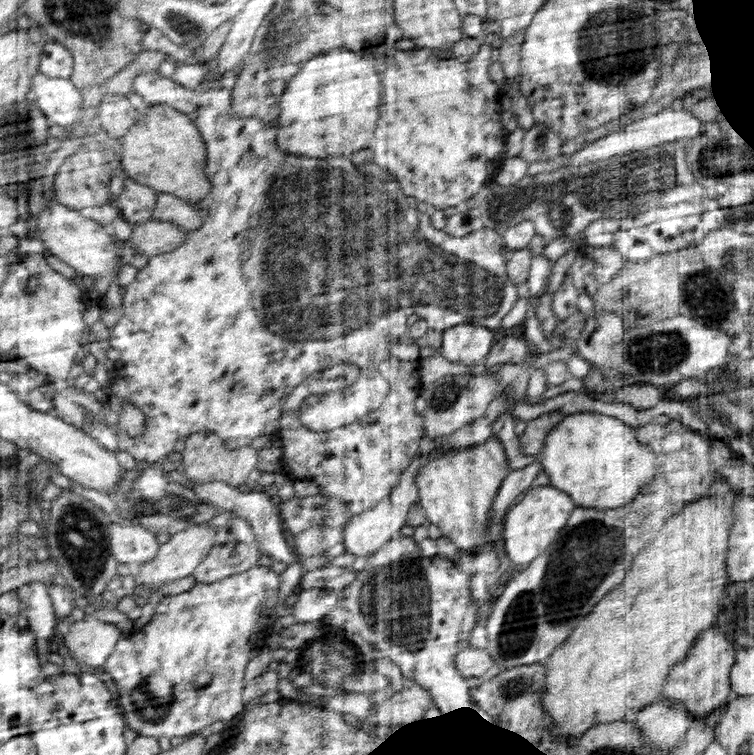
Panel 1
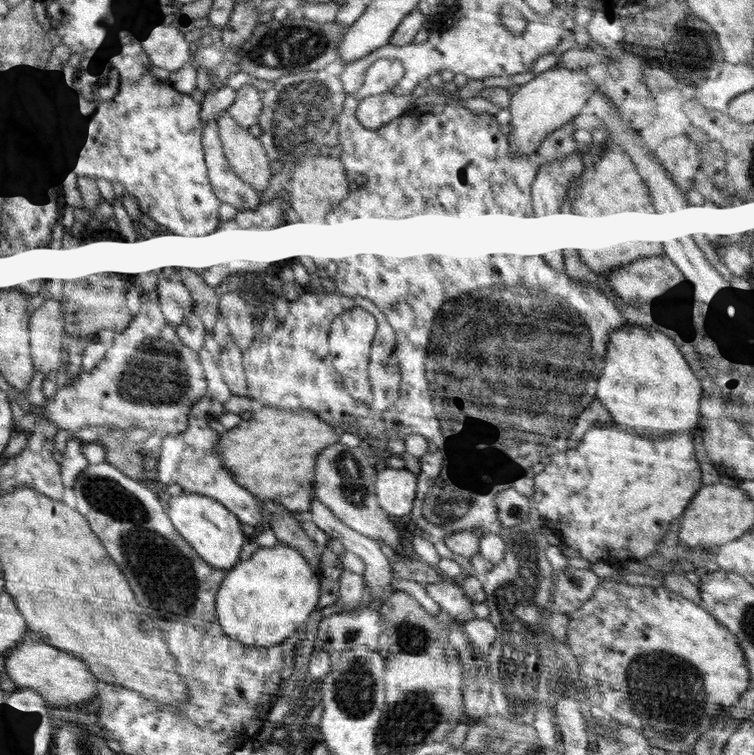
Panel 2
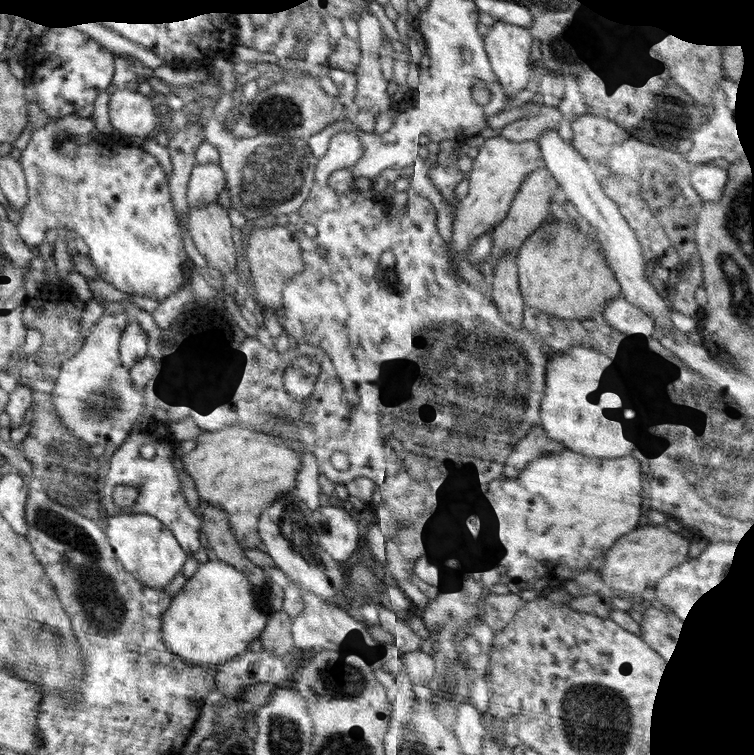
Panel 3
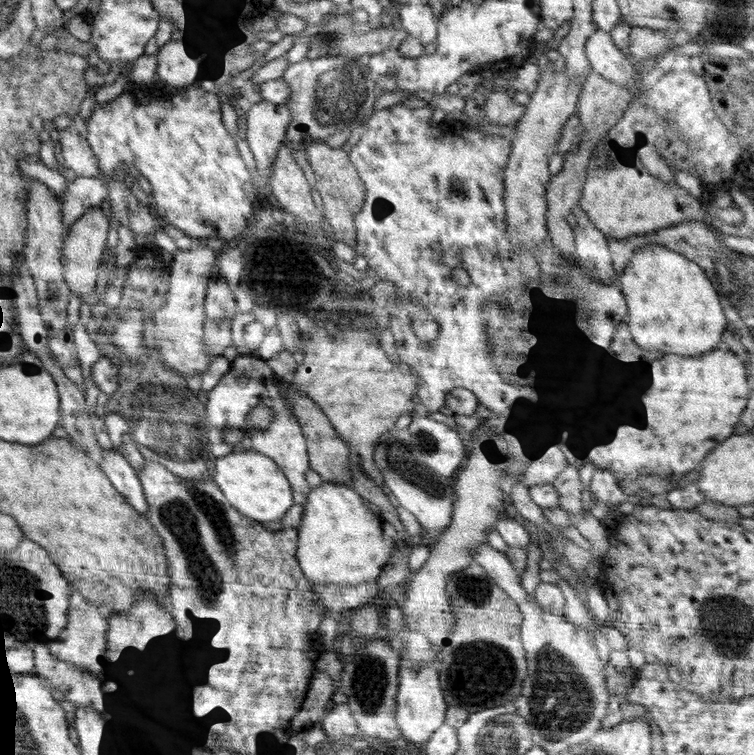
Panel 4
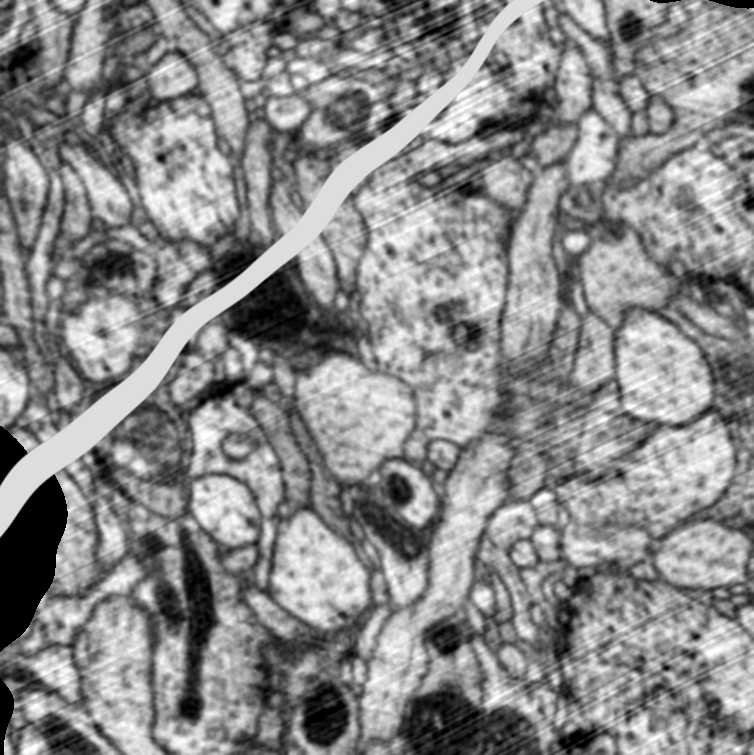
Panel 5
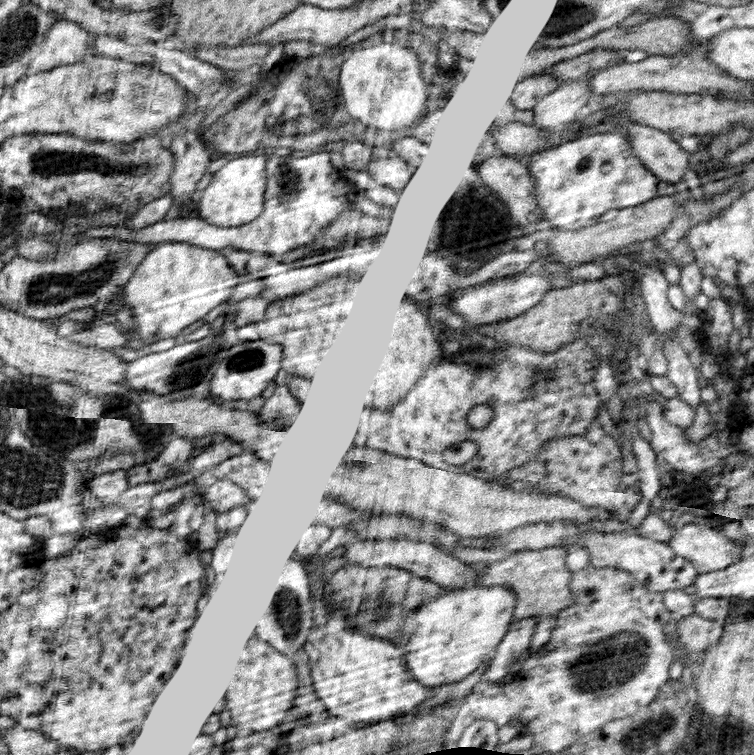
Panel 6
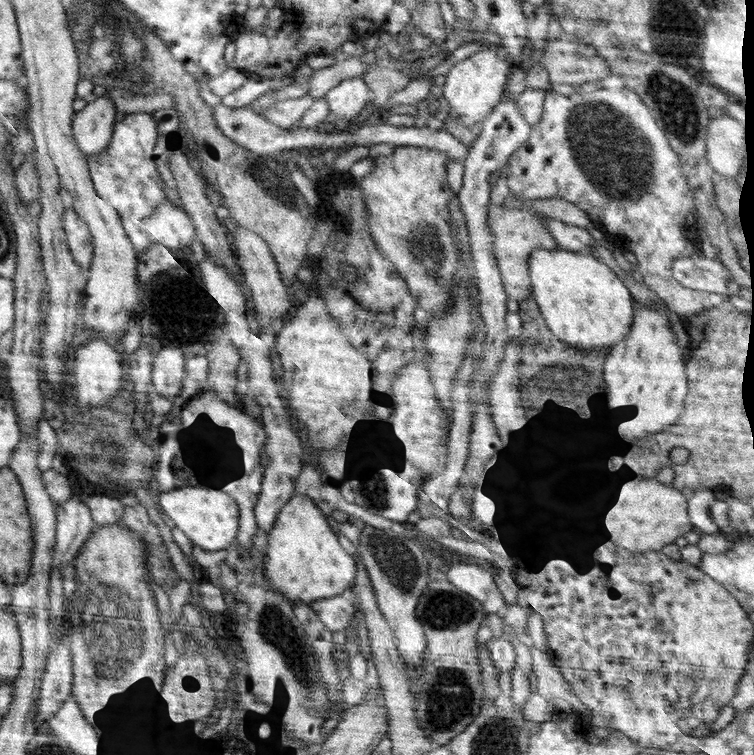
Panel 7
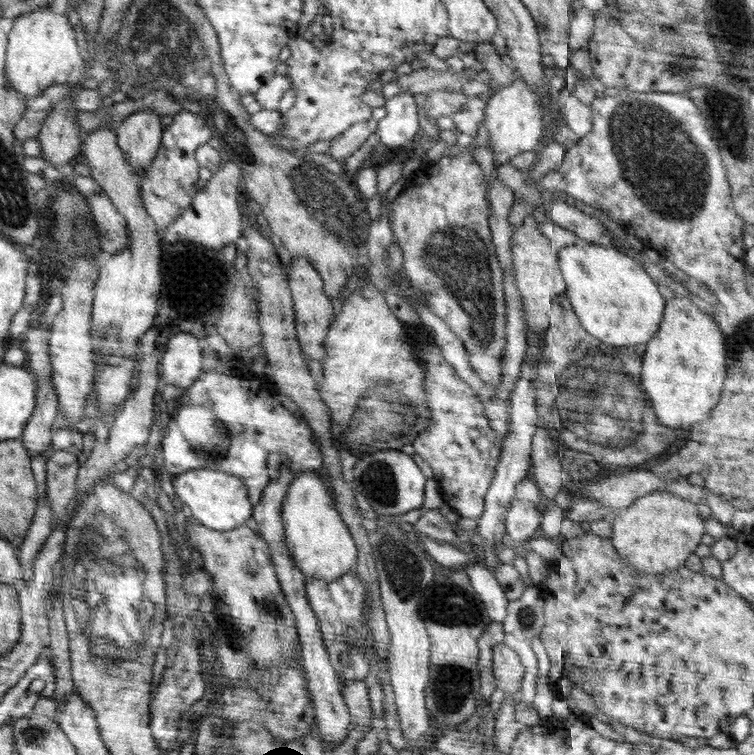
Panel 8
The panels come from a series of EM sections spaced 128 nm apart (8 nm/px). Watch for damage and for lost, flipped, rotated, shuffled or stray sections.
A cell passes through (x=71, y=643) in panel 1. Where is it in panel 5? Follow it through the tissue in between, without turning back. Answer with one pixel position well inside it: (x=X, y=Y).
(x=173, y=76)

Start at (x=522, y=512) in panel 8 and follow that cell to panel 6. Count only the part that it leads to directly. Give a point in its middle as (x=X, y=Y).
(x=223, y=496)

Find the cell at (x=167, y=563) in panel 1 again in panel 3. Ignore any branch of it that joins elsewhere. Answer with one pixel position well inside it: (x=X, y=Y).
(x=209, y=229)

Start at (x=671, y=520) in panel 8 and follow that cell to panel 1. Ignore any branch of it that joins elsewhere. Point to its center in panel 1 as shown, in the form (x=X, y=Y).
(x=428, y=15)

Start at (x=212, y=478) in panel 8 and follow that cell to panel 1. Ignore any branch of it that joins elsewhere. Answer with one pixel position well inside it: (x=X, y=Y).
(x=532, y=525)

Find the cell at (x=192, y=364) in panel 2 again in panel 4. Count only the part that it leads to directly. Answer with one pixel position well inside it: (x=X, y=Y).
(x=178, y=327)

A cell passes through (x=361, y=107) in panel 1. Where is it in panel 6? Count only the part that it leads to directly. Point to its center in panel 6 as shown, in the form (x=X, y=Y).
(x=445, y=640)

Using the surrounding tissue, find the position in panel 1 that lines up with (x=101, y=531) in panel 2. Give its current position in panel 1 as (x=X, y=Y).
(x=558, y=628)

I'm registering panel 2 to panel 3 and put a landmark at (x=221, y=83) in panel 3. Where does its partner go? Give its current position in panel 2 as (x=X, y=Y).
(x=249, y=20)

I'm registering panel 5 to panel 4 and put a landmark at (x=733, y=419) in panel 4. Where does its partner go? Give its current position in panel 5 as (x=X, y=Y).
(x=711, y=500)

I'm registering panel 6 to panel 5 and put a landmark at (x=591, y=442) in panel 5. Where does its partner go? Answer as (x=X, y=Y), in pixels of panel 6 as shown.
(x=377, y=576)

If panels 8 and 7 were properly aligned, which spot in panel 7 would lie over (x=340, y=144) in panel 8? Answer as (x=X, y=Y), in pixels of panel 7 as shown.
(x=293, y=135)

